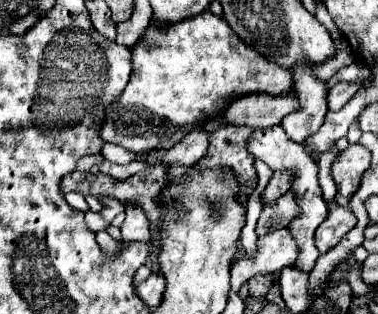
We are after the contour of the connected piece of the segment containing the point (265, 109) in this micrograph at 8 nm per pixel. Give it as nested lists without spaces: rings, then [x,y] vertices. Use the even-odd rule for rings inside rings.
[[[294,92],[288,94],[248,94],[230,104],[224,120],[234,126],[270,128],[282,122],[282,118],[298,110],[300,102]]]

